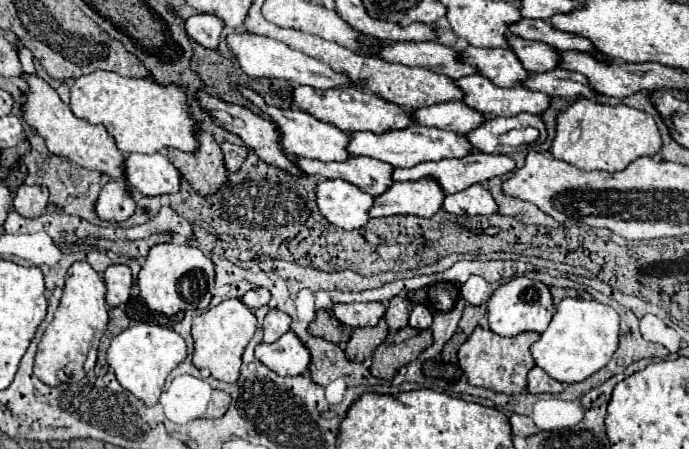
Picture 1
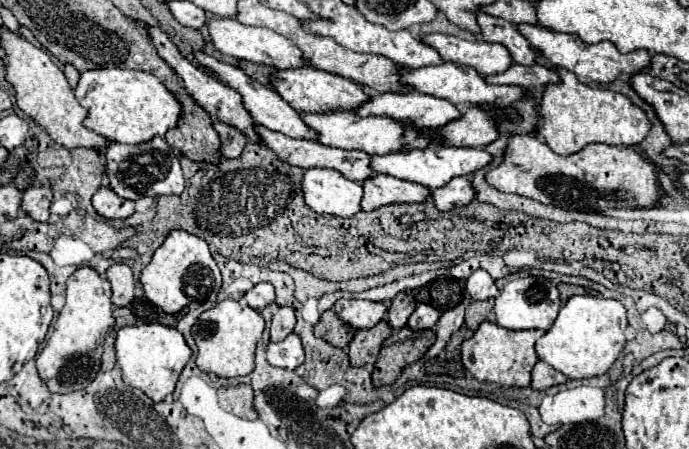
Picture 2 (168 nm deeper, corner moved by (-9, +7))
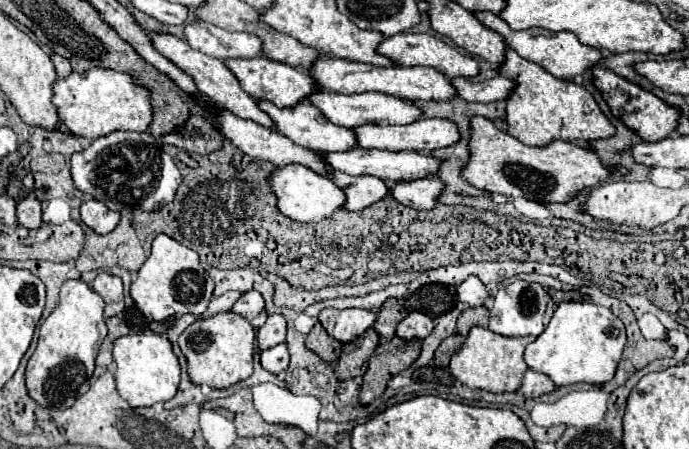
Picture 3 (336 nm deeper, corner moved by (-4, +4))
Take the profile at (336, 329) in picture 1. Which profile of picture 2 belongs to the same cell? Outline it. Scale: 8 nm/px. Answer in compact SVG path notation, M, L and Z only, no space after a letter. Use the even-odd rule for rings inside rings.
M326 310L320 316L320 322L314 326L314 334L318 338L328 340L332 346L338 348L346 348L352 340L356 330L352 330L352 326L344 326L344 322L340 322L340 318L336 316L334 310Z

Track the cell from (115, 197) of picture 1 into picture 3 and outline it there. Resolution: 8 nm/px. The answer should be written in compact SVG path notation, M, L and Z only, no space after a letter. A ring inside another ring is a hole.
M87 199L81 205L81 221L93 229L97 235L107 235L111 233L117 223L119 223L119 213L107 209L101 201L95 199Z

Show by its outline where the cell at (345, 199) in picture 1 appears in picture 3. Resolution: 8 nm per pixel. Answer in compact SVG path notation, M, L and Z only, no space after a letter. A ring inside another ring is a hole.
M291 163L285 167L277 167L269 177L267 183L271 185L271 191L277 197L277 209L299 223L313 223L313 221L321 221L325 217L329 217L335 209L343 207L345 203L345 193L325 175L319 175L303 165Z

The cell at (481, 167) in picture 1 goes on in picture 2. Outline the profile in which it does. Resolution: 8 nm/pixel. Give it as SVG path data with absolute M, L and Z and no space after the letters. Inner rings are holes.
M428 146L424 150L412 152L392 152L384 156L372 156L372 170L388 176L396 176L402 180L418 182L428 188L446 186L456 176L468 176L492 162L492 156L484 148L452 148L452 146Z

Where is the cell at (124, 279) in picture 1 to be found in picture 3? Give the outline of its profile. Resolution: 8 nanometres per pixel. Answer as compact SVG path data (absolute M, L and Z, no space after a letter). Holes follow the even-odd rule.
M99 273L91 285L95 293L99 293L105 301L105 317L115 317L123 311L123 283L119 277Z

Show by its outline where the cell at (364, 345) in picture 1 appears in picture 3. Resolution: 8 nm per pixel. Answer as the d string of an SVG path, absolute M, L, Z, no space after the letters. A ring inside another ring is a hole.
M367 329L355 341L345 343L337 369L335 369L337 379L343 381L343 379L361 377L367 371L367 363L369 363L371 355L375 353L377 343L379 343L379 335L375 333L375 329Z

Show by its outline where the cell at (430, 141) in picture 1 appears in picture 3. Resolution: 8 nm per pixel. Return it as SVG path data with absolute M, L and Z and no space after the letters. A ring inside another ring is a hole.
M259 99L257 101L259 109L265 111L273 121L275 121L275 129L289 137L293 143L305 147L305 149L311 149L311 151L347 151L347 149L353 149L357 147L357 139L355 139L355 133L347 127L339 127L339 125L333 125L331 121L325 119L325 115L313 107L307 99L299 101L299 105L291 107L291 109L279 109L275 105L271 105L271 101L263 101Z

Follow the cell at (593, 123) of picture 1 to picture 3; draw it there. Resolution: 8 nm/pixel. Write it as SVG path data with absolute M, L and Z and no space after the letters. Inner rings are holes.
M509 47L505 49L505 61L497 67L497 73L515 83L511 95L507 97L505 123L507 123L507 133L519 139L521 143L541 147L555 139L593 141L593 139L611 137L615 133L615 127L601 113L593 95L585 87L547 73L537 63L521 59L513 49ZM585 103L591 107L589 115L583 113Z

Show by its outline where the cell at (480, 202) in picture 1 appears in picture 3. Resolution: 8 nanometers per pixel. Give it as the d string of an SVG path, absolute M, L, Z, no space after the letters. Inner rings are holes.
M425 177L423 181L399 181L399 185L391 187L389 195L411 209L427 211L435 207L441 191L443 183L437 177Z

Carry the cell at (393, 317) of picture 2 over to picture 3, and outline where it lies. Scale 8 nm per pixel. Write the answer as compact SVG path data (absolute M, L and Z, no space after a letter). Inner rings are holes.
M387 299L383 303L383 307L379 309L379 315L377 315L373 329L377 331L379 337L389 341L395 335L395 329L403 317L405 317L405 307L399 305L397 299Z

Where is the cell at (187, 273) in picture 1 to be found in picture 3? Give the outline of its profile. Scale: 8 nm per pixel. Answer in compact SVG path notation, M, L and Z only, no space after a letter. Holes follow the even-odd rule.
M157 235L151 247L151 255L137 271L133 283L131 283L131 299L135 301L137 309L153 319L153 321L165 321L173 315L203 315L213 295L213 281L207 271L203 271L199 255L177 243L175 239L167 235Z

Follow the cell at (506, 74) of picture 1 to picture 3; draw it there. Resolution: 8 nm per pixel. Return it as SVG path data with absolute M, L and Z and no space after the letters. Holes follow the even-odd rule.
M397 33L393 37L387 37L379 43L377 53L391 59L399 67L433 67L449 79L451 77L473 77L479 73L475 57L465 57L455 47L425 33Z

